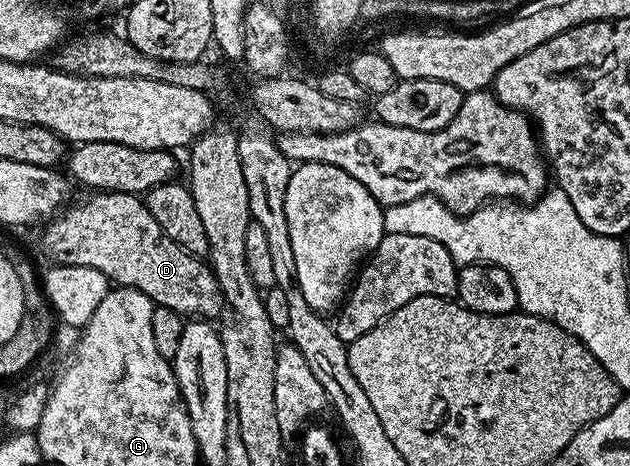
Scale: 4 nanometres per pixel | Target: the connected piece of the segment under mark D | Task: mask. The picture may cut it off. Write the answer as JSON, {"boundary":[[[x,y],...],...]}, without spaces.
{"boundary":[[[95,191],[87,196],[91,197],[77,202],[76,205],[68,204],[62,212],[42,226],[43,249],[52,257],[50,260],[54,264],[93,267],[93,271],[101,271],[101,275],[105,275],[108,282],[141,291],[156,305],[169,307],[169,311],[191,319],[215,319],[224,312],[223,295],[219,292],[210,264],[173,243],[173,239],[169,239],[169,235],[161,231],[161,223],[157,223],[157,219],[149,215],[149,207],[142,196],[102,191]]]}

